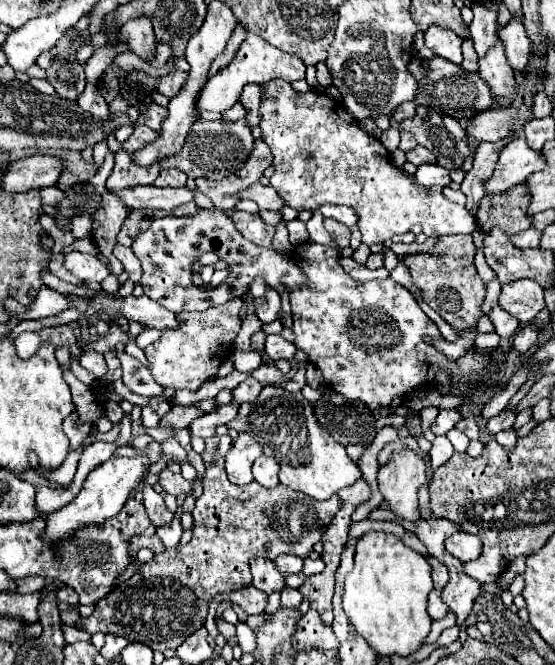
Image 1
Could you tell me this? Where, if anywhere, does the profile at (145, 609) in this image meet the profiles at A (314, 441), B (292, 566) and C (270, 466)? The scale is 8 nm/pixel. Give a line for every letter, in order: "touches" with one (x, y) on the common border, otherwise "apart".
A: touches (305, 494)
B: touches (289, 553)
C: touches (265, 487)

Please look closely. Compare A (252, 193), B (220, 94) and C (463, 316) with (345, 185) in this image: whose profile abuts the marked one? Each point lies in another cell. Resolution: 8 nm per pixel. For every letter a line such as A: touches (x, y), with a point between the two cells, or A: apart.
A: touches (278, 193)
B: touches (277, 78)
C: touches (455, 233)

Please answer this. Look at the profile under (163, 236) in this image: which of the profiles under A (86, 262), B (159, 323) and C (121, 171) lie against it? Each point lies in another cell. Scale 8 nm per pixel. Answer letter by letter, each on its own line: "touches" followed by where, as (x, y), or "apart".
A: apart
B: touches (159, 303)
C: apart

